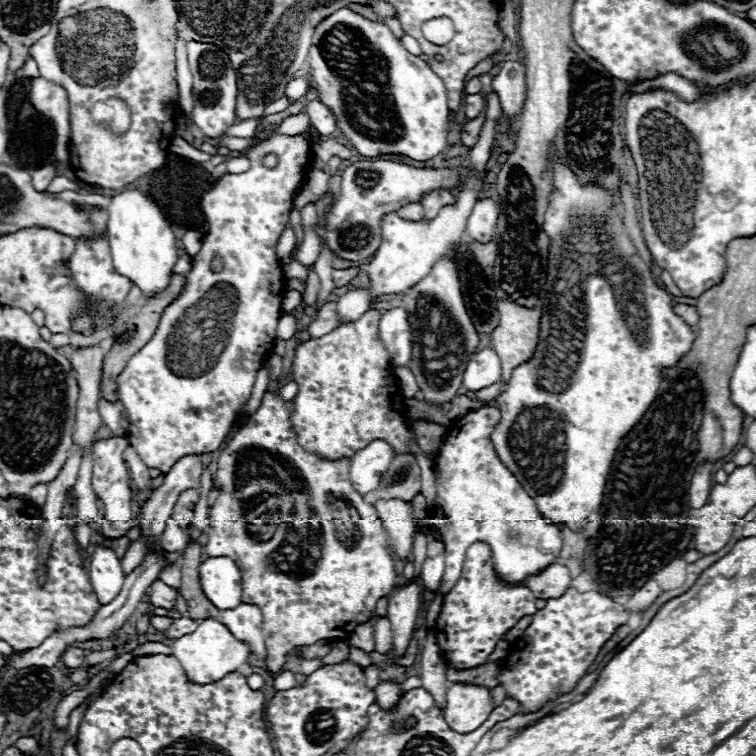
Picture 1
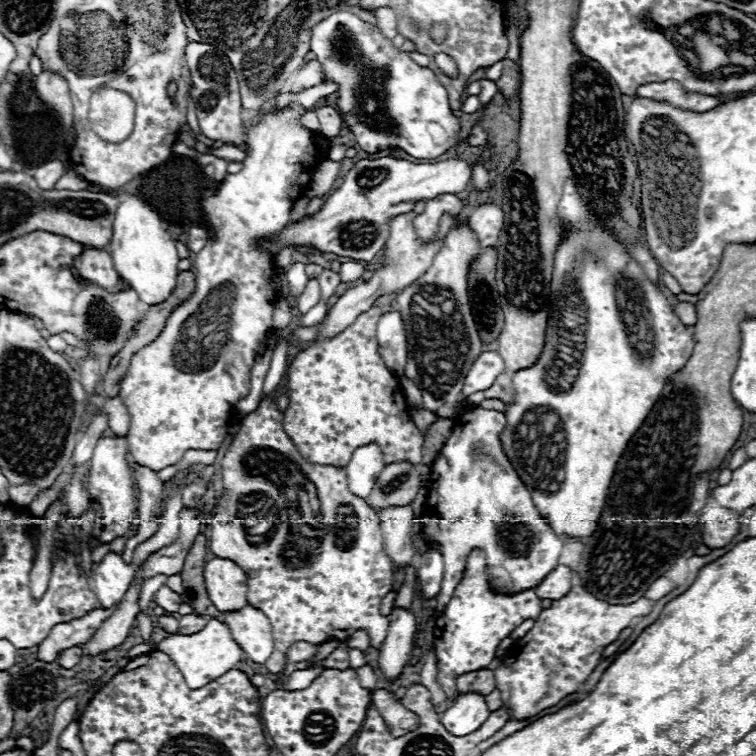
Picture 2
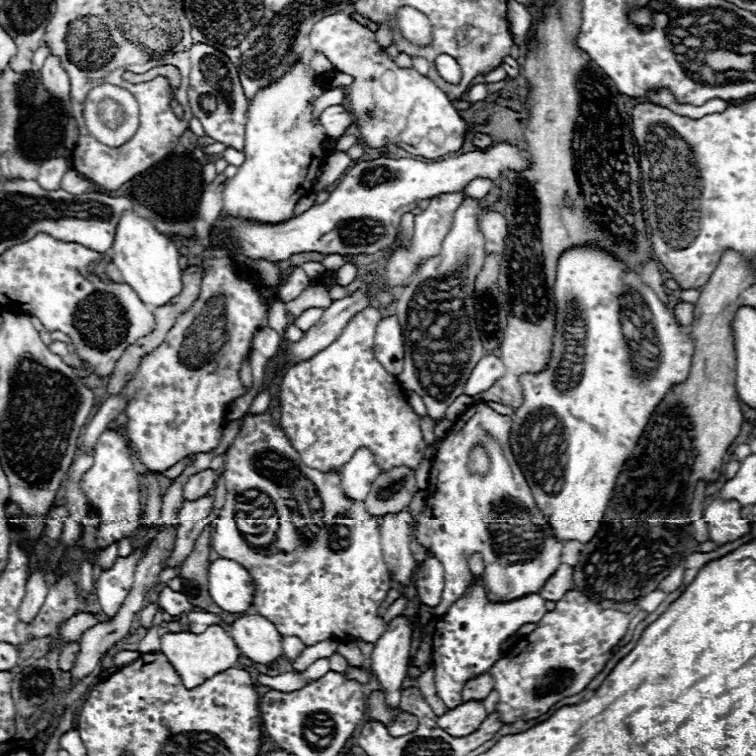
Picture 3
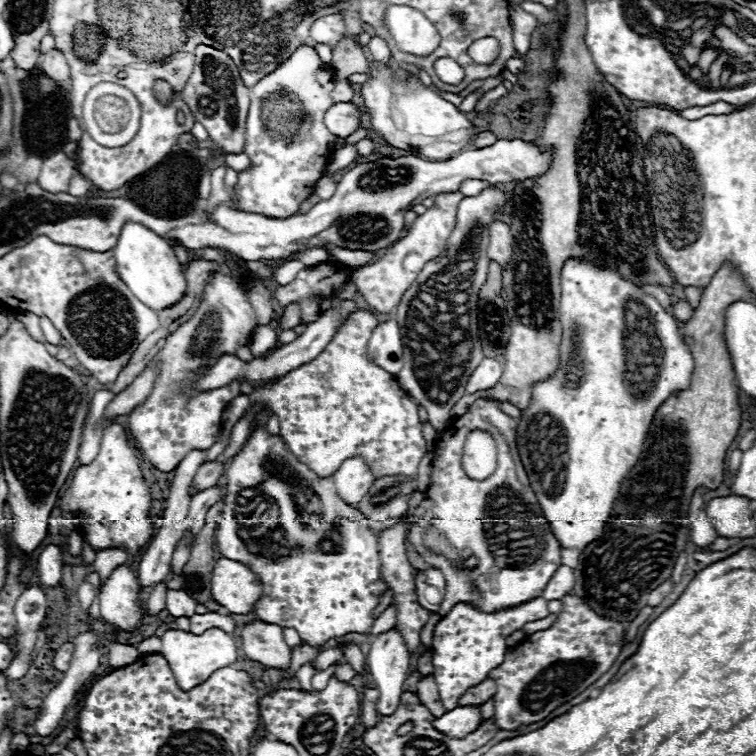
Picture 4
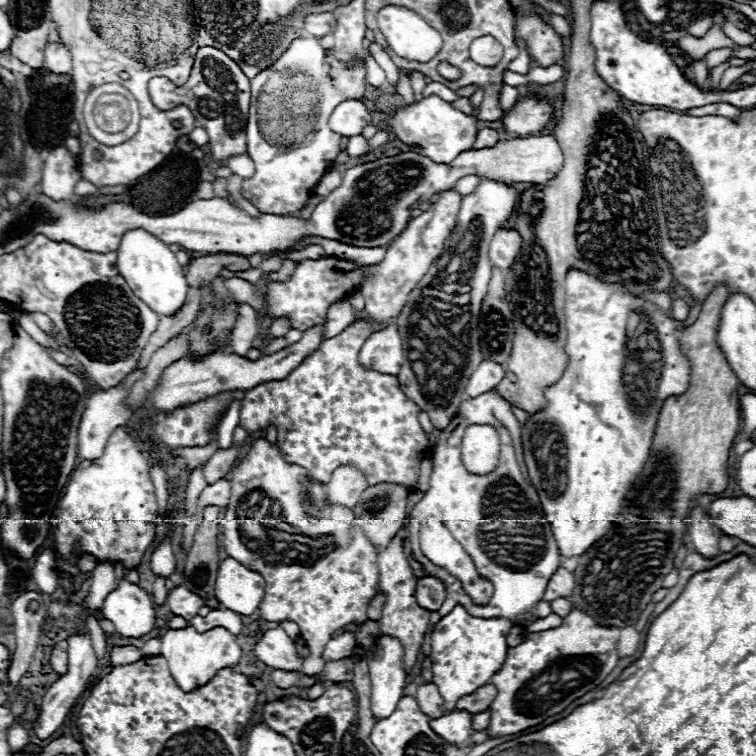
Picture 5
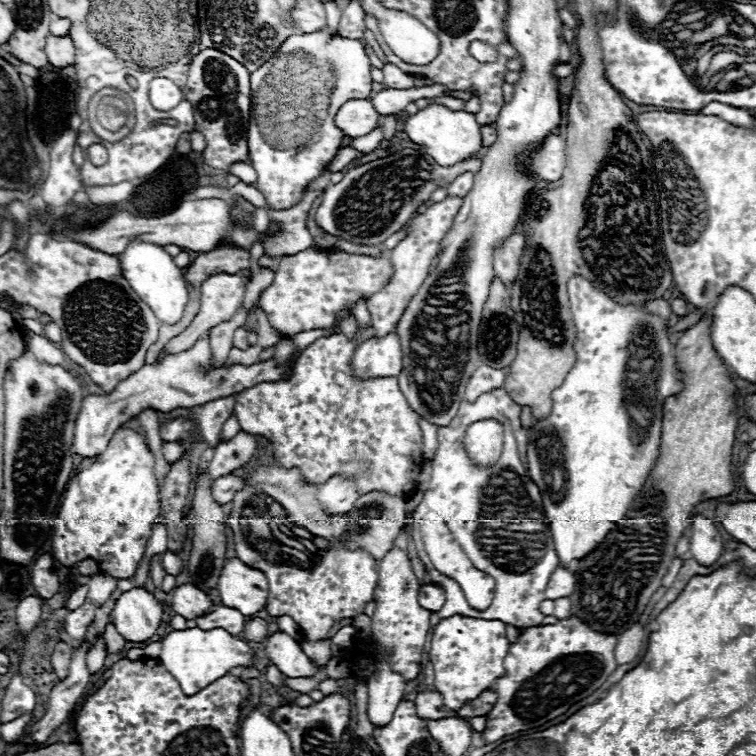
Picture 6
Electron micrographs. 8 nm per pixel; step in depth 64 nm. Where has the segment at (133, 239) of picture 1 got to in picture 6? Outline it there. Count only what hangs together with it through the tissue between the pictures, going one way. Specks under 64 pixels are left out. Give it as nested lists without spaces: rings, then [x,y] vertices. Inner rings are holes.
[[[132,242],[124,254],[120,254],[120,262],[122,262],[122,274],[126,274],[126,280],[130,282],[130,286],[134,286],[134,292],[142,298],[142,302],[146,302],[152,310],[154,316],[164,322],[164,324],[176,324],[186,310],[188,304],[188,288],[186,288],[186,280],[182,276],[182,270],[172,262],[172,256],[164,252],[162,246],[156,244],[146,244],[146,242]]]

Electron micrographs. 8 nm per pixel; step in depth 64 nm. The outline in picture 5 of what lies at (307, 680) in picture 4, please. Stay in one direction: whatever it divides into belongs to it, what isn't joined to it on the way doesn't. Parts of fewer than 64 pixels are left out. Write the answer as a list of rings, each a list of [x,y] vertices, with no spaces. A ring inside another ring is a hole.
[[[266,440],[252,442],[248,456],[242,458],[230,472],[234,490],[230,496],[230,504],[226,506],[226,516],[222,518],[220,544],[234,560],[242,562],[250,570],[260,572],[266,578],[268,594],[264,594],[264,600],[260,602],[262,618],[270,622],[292,620],[300,626],[300,636],[310,648],[310,656],[304,660],[301,674],[312,676],[324,668],[322,650],[326,642],[334,636],[334,632],[352,622],[360,624],[368,618],[366,608],[378,590],[378,554],[362,534],[362,526],[358,524],[354,514],[344,508],[328,506],[324,498],[324,484],[310,480],[308,476],[304,476],[304,472],[306,470],[302,470],[302,466],[298,464],[286,464],[278,448],[270,446]],[[278,504],[278,542],[274,542],[272,530],[264,530],[268,528],[264,522],[264,508],[278,508]],[[294,534],[302,534],[308,548],[294,548]]]

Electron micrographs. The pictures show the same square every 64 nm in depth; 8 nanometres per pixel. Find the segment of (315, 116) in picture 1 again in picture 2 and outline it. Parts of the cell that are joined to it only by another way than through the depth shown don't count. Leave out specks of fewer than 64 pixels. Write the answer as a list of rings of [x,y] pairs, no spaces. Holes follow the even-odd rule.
[[[324,106],[318,110],[318,120],[320,120],[320,132],[326,138],[334,138],[340,134],[340,130],[344,128],[344,120],[342,114],[334,108],[334,106]]]

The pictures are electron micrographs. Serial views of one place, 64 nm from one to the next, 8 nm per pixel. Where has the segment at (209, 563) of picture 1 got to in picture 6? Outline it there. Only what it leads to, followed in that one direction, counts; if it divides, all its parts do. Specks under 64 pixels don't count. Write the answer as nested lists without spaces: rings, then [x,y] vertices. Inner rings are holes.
[[[238,558],[226,560],[226,566],[218,580],[220,602],[224,606],[236,608],[246,616],[254,616],[264,610],[268,600],[268,580],[266,576]]]

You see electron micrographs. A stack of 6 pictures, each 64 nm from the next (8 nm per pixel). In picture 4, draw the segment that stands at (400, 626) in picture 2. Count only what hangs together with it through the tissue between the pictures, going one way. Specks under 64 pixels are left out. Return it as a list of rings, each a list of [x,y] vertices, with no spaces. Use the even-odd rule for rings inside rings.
[[[388,630],[372,638],[372,646],[368,652],[368,670],[380,692],[376,702],[376,710],[382,716],[394,714],[398,708],[404,680],[410,672],[410,652],[404,638],[396,630]]]

